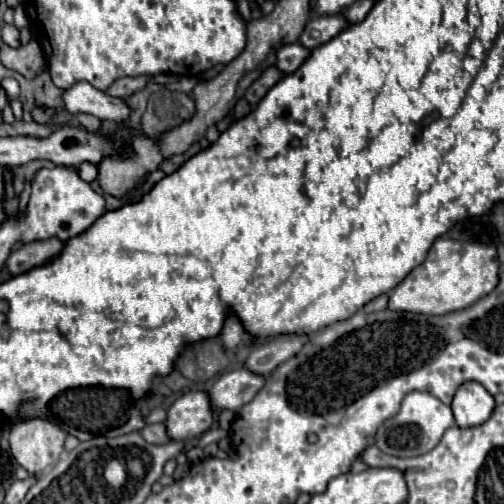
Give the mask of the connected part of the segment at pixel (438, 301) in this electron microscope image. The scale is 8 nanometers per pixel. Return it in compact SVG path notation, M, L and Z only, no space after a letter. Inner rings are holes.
M440 237L432 243L422 265L414 267L392 291L388 307L392 311L410 311L426 315L444 315L464 309L488 295L498 285L498 251L484 243L456 243L456 239Z

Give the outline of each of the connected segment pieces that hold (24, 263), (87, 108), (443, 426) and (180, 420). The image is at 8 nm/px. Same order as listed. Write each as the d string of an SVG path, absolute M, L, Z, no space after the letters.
M58 237L26 243L18 251L12 251L12 255L6 261L6 267L8 267L8 271L12 275L20 275L20 273L26 273L26 271L30 271L34 267L46 265L48 261L58 257L64 243L66 241L58 241Z
M80 81L74 87L66 89L64 103L66 103L66 109L74 115L76 113L90 113L98 119L116 121L116 123L126 121L132 113L132 109L128 107L128 103L124 99L112 97L112 95L92 87L86 81Z
M412 391L404 397L402 407L396 417L386 419L378 431L376 431L376 445L382 449L382 453L392 457L416 457L422 453L428 453L438 445L444 431L454 425L454 415L448 405L438 401L434 395L426 391Z
M188 391L168 409L168 435L172 439L192 441L210 429L214 421L210 397L206 391Z

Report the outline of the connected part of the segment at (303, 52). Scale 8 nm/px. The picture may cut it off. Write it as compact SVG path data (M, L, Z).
M292 43L292 45L284 45L282 49L278 49L276 53L276 67L282 69L284 75L288 73L294 73L302 63L304 59L310 55L310 51L300 45L300 43Z

